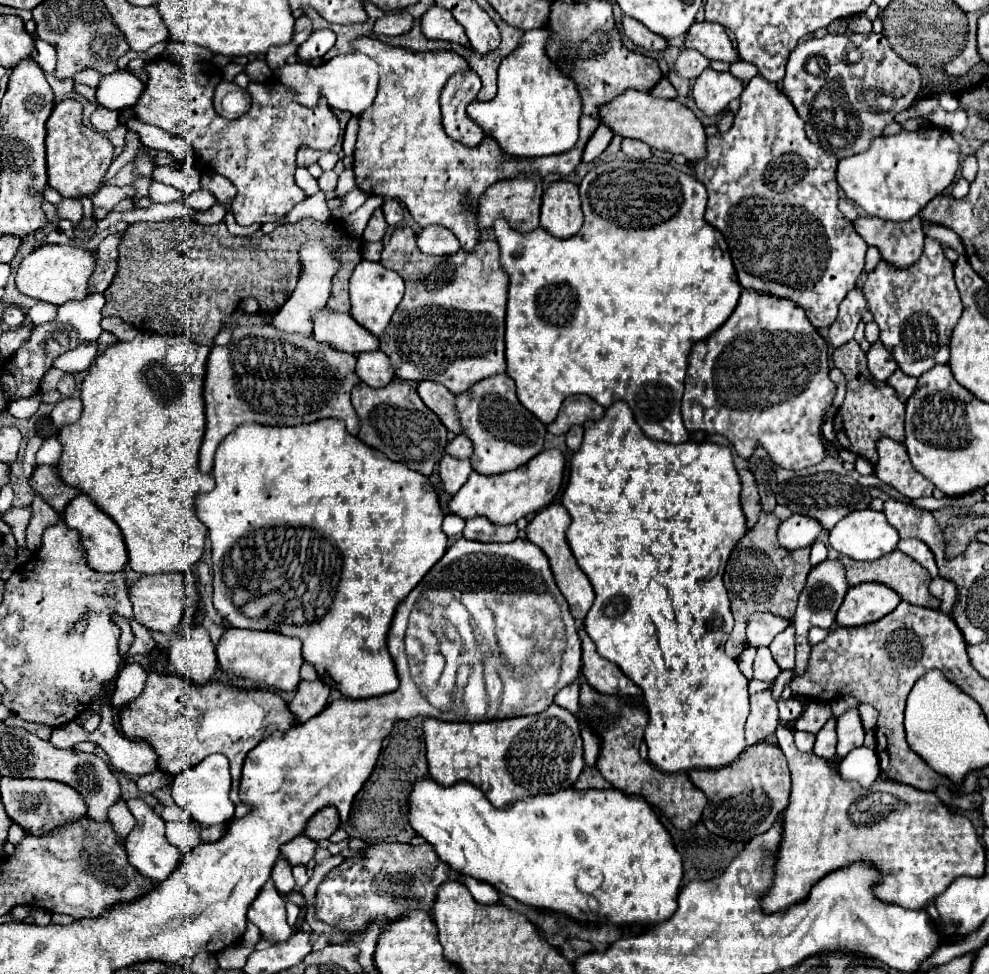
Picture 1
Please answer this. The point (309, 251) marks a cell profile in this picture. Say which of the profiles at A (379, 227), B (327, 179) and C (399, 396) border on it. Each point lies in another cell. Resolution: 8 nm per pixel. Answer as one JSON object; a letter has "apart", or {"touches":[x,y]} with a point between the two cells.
{"A":"apart","B":"apart","C":"apart"}

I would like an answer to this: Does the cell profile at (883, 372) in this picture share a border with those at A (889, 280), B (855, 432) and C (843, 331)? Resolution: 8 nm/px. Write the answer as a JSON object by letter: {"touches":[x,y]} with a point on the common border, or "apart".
{"A":{"touches":[889,353]},"B":{"touches":[869,371]},"C":"apart"}

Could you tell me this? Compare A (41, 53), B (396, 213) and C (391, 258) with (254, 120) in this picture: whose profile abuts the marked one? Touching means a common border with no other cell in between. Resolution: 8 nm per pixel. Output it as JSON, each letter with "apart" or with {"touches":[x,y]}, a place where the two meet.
{"A":"apart","B":"apart","C":"apart"}

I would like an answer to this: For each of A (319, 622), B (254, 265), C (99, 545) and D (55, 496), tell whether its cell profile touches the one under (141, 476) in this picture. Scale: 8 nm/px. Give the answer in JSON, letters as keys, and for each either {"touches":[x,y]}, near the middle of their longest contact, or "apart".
{"A":{"touches":[195,505]},"B":{"touches":[176,335]},"C":{"touches":[113,521]},"D":{"touches":[65,481]}}

